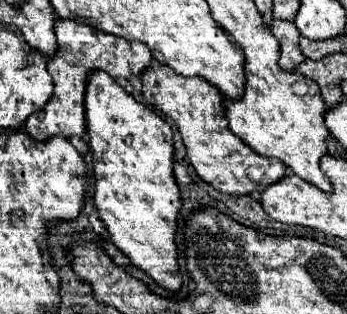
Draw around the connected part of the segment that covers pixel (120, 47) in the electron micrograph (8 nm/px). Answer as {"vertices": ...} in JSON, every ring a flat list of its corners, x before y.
{"vertices":[[57,21,55,35,59,43,59,51,55,57,47,61,47,69,53,77,55,91,43,111,33,113,27,123,25,131,37,141,49,141,51,137,83,137,87,131,85,123,85,85,93,71,105,71,113,79,123,77,141,77,141,73,151,65,153,57,145,43,139,41,125,41,119,37,109,37,107,33,97,33,89,29,89,25,75,25,75,21]]}

